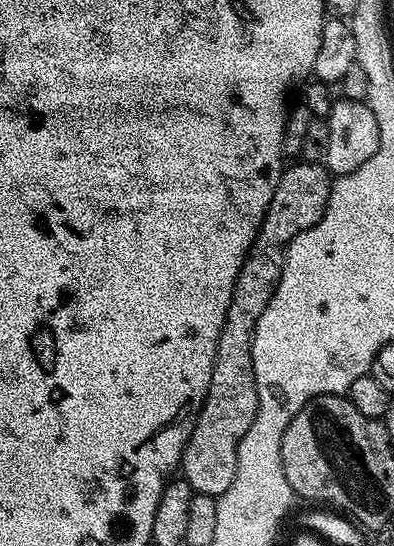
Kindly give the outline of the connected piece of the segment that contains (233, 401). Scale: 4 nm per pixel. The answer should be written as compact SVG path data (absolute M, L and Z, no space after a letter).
M300 160L281 173L274 188L270 208L264 213L264 222L238 272L234 292L230 296L230 308L226 308L226 320L218 336L210 388L204 397L200 415L196 418L196 427L184 446L184 455L180 457L179 473L184 473L181 474L183 481L188 482L197 494L219 496L226 492L226 488L230 488L230 484L234 484L234 472L238 468L238 444L242 436L250 432L250 424L254 424L254 416L258 412L258 388L252 359L256 325L278 288L288 243L294 240L294 236L306 232L306 228L314 228L314 224L322 220L322 212L326 212L326 204L330 200L332 184L333 179L321 163Z

